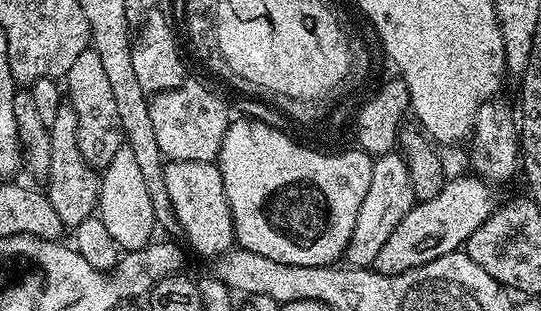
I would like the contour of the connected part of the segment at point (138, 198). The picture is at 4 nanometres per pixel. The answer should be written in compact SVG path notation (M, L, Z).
M122 143L118 152L101 174L100 196L98 198L99 216L107 227L107 232L117 246L124 251L141 250L148 246L154 237L156 218L151 206L150 193L144 183L143 172L136 163L135 154L128 143Z

